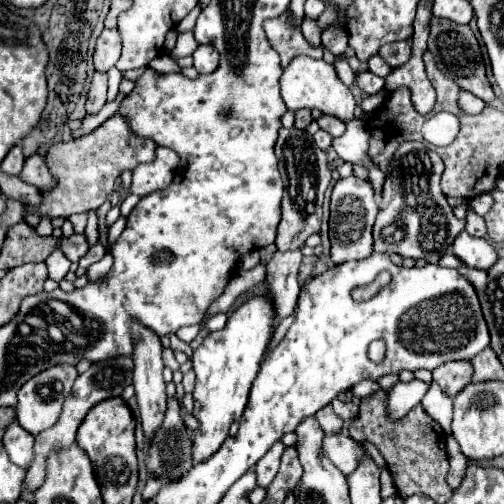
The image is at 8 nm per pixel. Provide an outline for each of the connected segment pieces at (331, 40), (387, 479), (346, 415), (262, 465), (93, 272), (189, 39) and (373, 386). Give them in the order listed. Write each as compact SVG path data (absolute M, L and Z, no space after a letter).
M328 28L322 32L322 46L334 56L340 56L348 48L348 34L344 28Z
M387 467L381 470L380 485L382 500L396 494L396 486L394 486L393 477Z
M334 400L332 402L332 408L334 412L342 418L342 420L352 420L356 414L358 414L358 406L356 404L346 404L346 402L340 402L340 400Z
M276 442L268 454L256 464L256 476L258 476L258 486L270 486L270 482L274 480L278 468L280 468L280 458L282 458L282 452L286 450L284 442Z
M108 252L100 262L92 264L92 266L88 268L88 282L98 282L98 280L102 280L102 278L110 272L112 262L114 262L114 258L112 258L110 252Z
M188 30L188 32L182 32L178 36L178 42L172 50L172 58L182 58L182 56L192 56L192 52L198 48L200 44L194 40L194 32Z
M362 380L362 382L358 382L358 384L352 388L354 396L358 396L358 398L366 398L366 396L378 392L378 390L380 390L380 386L378 386L378 382L374 382L374 380Z

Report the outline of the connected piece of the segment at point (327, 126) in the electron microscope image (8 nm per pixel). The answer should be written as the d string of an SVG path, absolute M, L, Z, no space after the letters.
M324 114L324 116L320 116L316 122L320 124L322 130L330 132L334 138L336 138L336 136L342 136L344 130L346 130L346 124L344 124L340 118L336 118L336 116L328 116L328 114Z

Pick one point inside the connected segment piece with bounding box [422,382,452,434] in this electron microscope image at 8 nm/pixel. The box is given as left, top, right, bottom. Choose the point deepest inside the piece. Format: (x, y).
(439, 405)

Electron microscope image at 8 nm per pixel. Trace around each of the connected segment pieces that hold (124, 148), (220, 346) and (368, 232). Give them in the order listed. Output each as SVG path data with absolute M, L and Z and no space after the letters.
M114 114L92 134L82 136L78 140L52 144L46 152L46 166L56 180L56 186L42 194L42 202L38 206L40 216L48 218L68 218L72 214L90 212L92 208L100 208L106 198L114 192L116 178L122 170L134 170L136 164L152 160L156 152L156 144L146 138L138 138L128 130L128 124L122 116Z
M252 296L240 308L232 312L226 326L218 332L210 332L200 348L192 354L196 388L194 388L194 416L200 420L200 430L194 440L194 462L212 456L228 438L232 422L242 416L250 386L258 374L264 352L274 334L274 306L270 296Z
M348 176L340 178L332 190L330 204L330 242L332 242L332 260L344 264L348 260L362 260L372 254L372 224L376 218L378 206L374 200L374 188L370 180Z

